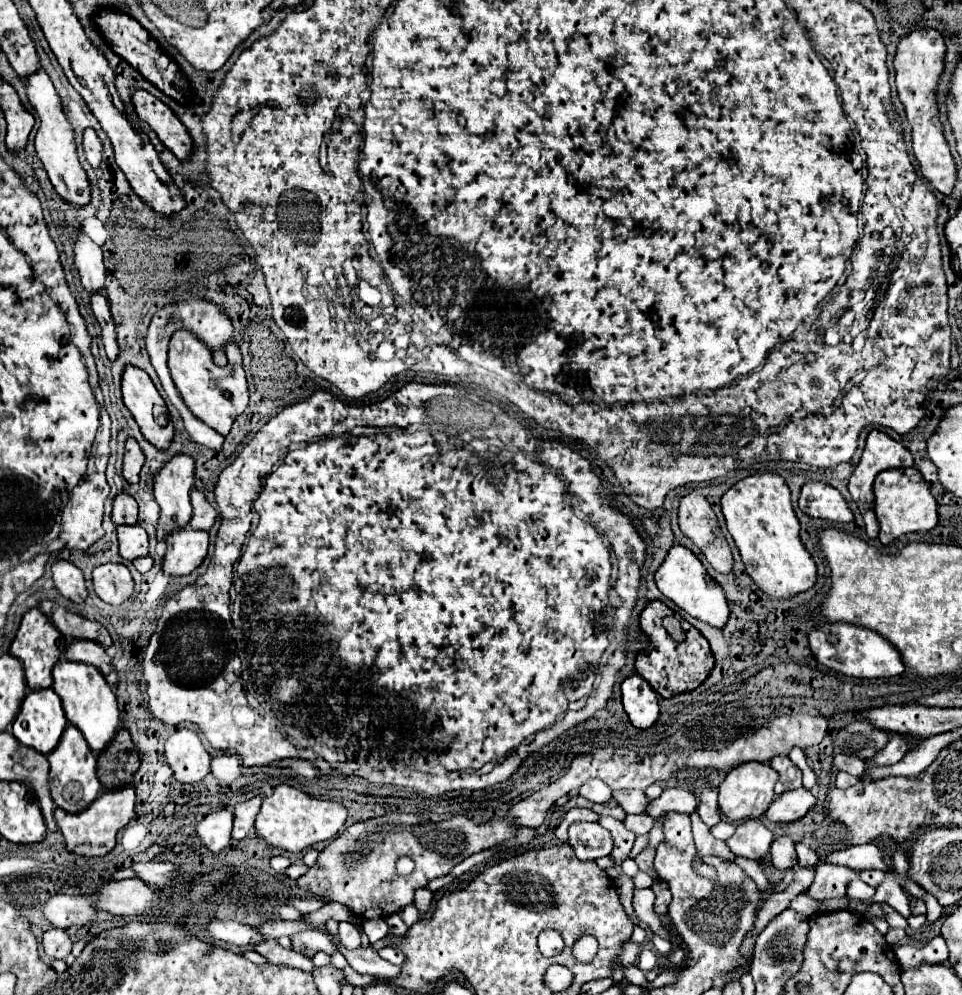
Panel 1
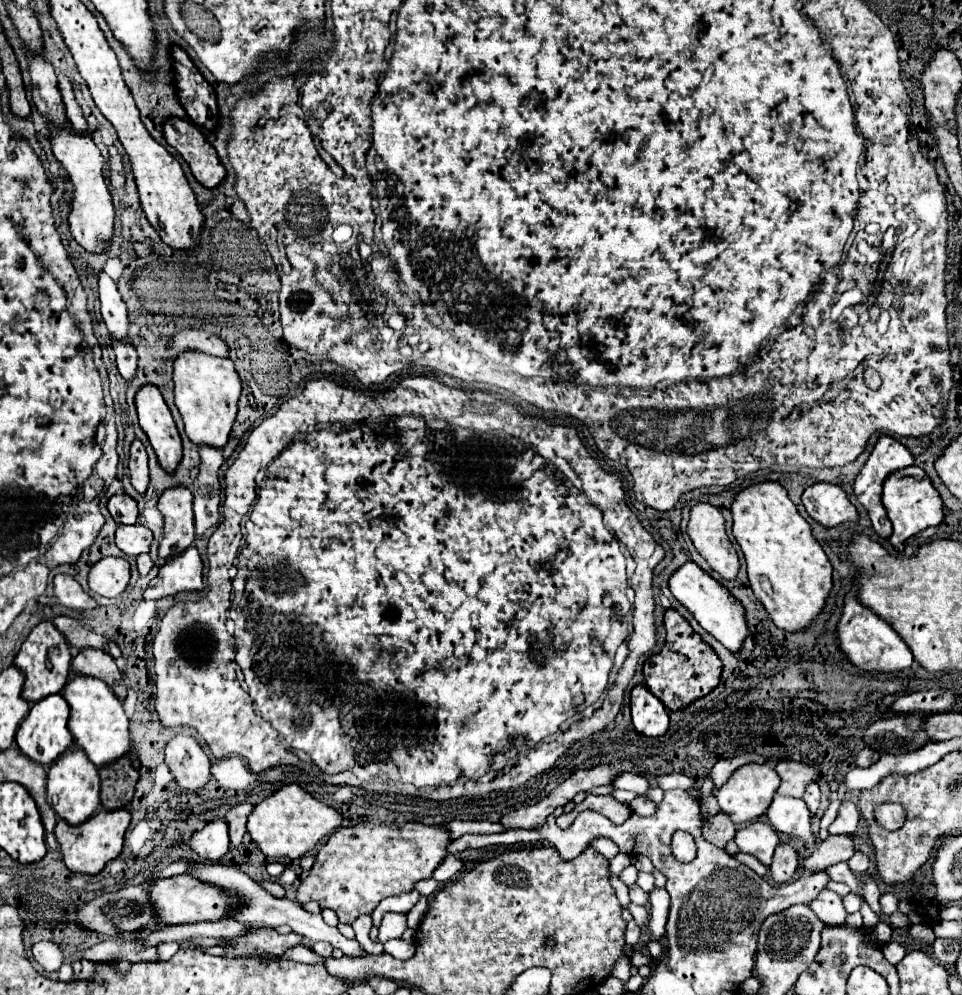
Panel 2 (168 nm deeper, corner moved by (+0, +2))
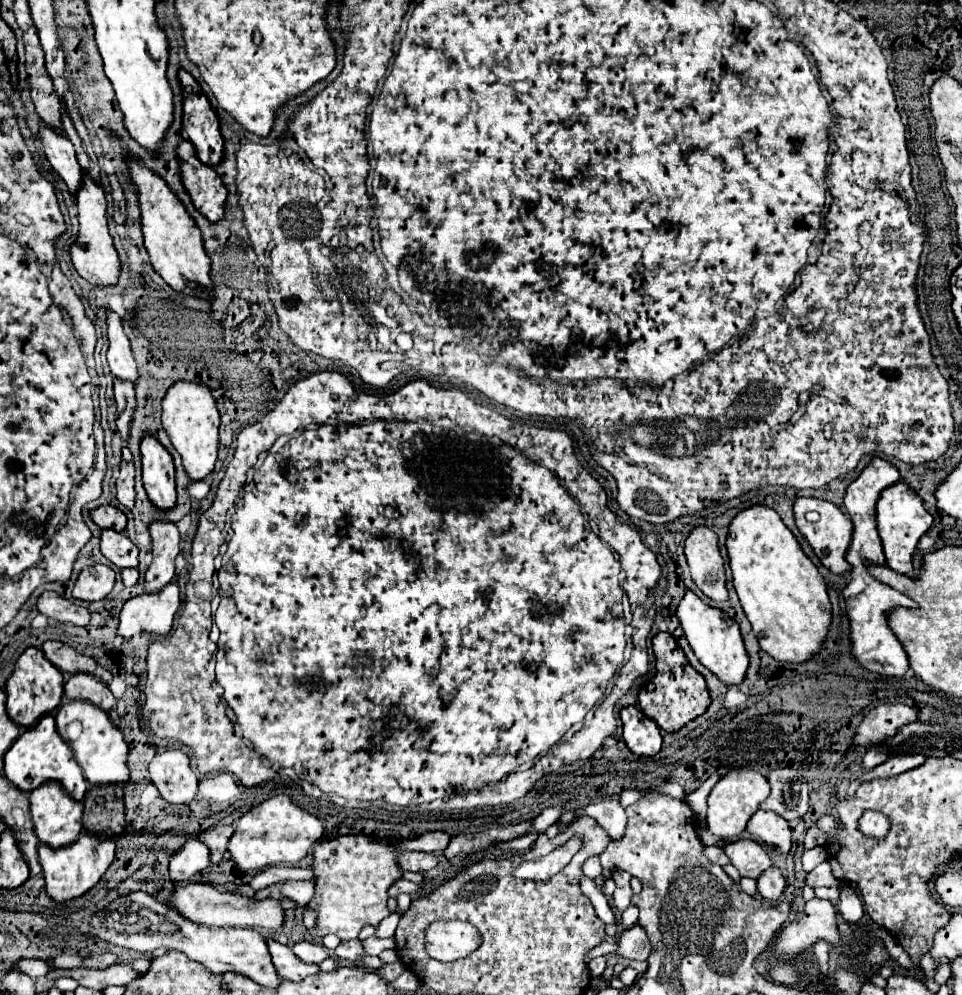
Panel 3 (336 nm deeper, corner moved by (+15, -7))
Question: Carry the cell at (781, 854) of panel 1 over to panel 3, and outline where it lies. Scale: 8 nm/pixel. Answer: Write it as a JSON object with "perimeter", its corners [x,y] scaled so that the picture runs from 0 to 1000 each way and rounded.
{"perimeter":[[[799,871],[791,881],[787,883],[787,895],[797,906],[808,906],[816,893],[816,883],[808,871]]]}

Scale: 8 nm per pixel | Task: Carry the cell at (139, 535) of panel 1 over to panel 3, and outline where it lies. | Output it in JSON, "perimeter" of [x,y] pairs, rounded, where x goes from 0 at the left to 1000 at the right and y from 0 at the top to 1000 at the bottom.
{"perimeter":[[[107,532],[105,556],[124,572],[142,570],[144,552],[136,546],[136,542],[130,536],[124,536],[124,534],[117,534],[117,532]]]}

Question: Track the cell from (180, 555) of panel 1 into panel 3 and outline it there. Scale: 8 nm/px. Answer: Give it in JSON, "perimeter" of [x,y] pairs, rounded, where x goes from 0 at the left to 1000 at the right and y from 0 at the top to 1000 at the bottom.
{"perimeter":[[[178,584],[163,596],[147,596],[128,608],[122,636],[130,642],[149,634],[172,638],[176,636],[186,610],[188,596],[184,584]]]}

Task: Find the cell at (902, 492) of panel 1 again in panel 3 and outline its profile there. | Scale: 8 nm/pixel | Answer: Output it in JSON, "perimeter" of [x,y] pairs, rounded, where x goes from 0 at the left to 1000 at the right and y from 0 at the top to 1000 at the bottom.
{"perimeter":[[[932,483],[926,489],[922,489],[920,493],[916,493],[916,499],[912,504],[912,530],[914,530],[916,544],[918,544],[922,568],[928,574],[949,580],[947,558],[953,550],[955,540],[966,534],[968,526],[970,526],[970,520],[962,514],[957,499],[941,483]]]}

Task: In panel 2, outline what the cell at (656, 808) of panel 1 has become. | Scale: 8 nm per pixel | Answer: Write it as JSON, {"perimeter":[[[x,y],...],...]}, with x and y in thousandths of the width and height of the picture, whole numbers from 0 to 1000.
{"perimeter":[[[663,800],[663,802],[659,802],[655,806],[655,812],[657,812],[657,816],[661,816],[665,820],[676,820],[682,814],[682,808],[676,806],[676,804],[672,804],[669,800]]]}

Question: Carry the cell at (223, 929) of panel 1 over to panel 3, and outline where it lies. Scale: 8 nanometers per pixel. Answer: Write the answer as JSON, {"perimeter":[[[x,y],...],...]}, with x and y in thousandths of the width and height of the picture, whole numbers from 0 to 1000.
{"perimeter":[[[24,964],[16,972],[22,972],[22,976],[26,976],[28,980],[34,980],[34,984],[38,984],[41,980],[49,980],[49,978],[57,976],[57,972],[53,972],[45,964]]]}

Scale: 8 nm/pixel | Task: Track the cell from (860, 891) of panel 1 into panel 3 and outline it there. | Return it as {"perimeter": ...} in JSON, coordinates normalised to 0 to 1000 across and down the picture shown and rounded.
{"perimeter":[[[856,865],[856,867],[851,867],[843,877],[839,877],[839,889],[841,891],[872,891],[872,883],[868,883],[866,881],[866,877],[864,877],[864,869],[862,869],[862,865]]]}

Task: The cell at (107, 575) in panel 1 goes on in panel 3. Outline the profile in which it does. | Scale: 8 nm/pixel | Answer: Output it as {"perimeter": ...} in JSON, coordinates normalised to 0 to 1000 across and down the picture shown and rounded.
{"perimeter":[[[95,568],[82,576],[82,582],[76,590],[76,600],[84,604],[105,604],[109,602],[120,588],[120,576],[109,568]]]}

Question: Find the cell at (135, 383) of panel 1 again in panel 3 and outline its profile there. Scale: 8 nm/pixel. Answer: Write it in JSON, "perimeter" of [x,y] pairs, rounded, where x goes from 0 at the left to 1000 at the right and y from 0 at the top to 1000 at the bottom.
{"perimeter":[[[151,435],[147,441],[147,465],[149,465],[149,487],[165,512],[176,512],[182,508],[182,471],[176,453]]]}

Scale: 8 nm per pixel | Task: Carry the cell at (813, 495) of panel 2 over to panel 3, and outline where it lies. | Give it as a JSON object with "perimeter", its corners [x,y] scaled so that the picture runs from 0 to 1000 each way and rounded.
{"perimeter":[[[828,499],[824,512],[826,512],[826,526],[828,526],[833,538],[841,544],[841,548],[845,550],[845,554],[853,562],[853,566],[870,578],[883,574],[885,568],[878,564],[878,556],[880,556],[880,550],[885,546],[887,528],[876,518],[876,514],[870,508],[862,506],[862,504],[845,502],[845,499]]]}

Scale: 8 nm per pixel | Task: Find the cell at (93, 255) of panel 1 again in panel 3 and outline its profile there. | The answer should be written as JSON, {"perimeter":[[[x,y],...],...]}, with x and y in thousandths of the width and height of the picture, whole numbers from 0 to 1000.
{"perimeter":[[[111,311],[111,341],[113,341],[113,351],[111,351],[111,365],[115,369],[115,375],[124,381],[140,385],[142,381],[142,367],[134,351],[134,341],[128,335],[126,321],[120,313]]]}

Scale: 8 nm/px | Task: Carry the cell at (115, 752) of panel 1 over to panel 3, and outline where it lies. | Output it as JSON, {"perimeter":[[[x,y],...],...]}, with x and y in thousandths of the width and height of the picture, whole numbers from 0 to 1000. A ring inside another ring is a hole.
{"perimeter":[[[103,789],[95,791],[88,797],[88,815],[86,831],[93,837],[120,841],[130,835],[130,817],[128,817],[128,789]],[[101,801],[107,801],[109,807],[103,809]]]}

